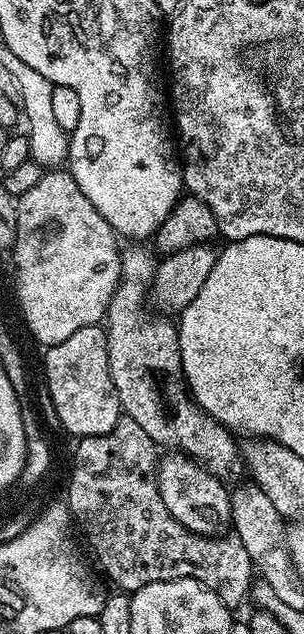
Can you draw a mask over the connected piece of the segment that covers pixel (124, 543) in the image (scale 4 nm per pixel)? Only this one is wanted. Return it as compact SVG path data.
M123 415L105 435L78 438L76 445L79 446L75 449L75 462L71 465L71 478L67 481L65 509L71 514L72 522L77 526L85 545L87 540L86 548L95 552L101 573L103 568L102 576L108 582L111 580L116 590L134 591L149 587L149 583L161 583L169 579L197 579L197 583L209 587L209 591L213 591L213 595L217 595L217 599L221 599L221 603L228 607L236 607L249 597L253 589L251 576L256 566L249 551L245 551L245 543L241 543L241 539L234 535L202 537L190 533L181 527L181 523L177 523L177 519L173 519L173 515L169 515L169 507L165 507L159 494L157 446L139 424Z

